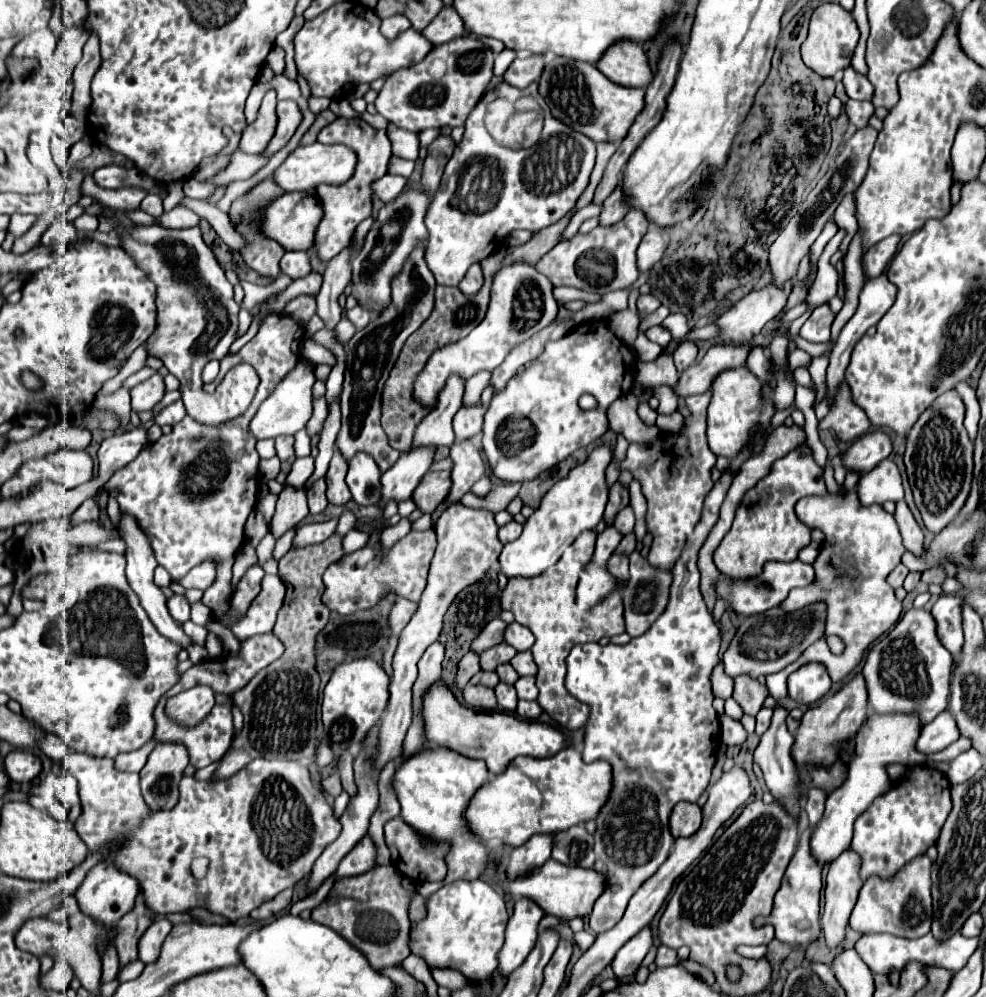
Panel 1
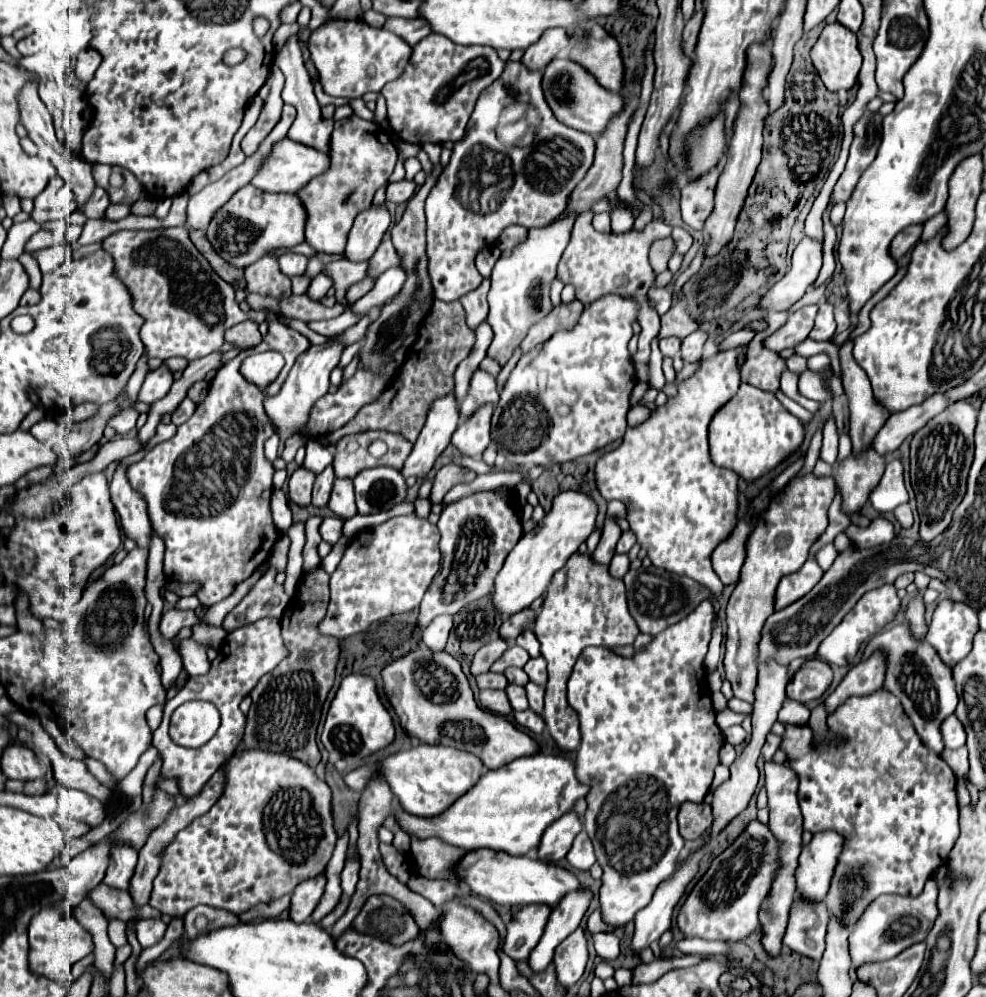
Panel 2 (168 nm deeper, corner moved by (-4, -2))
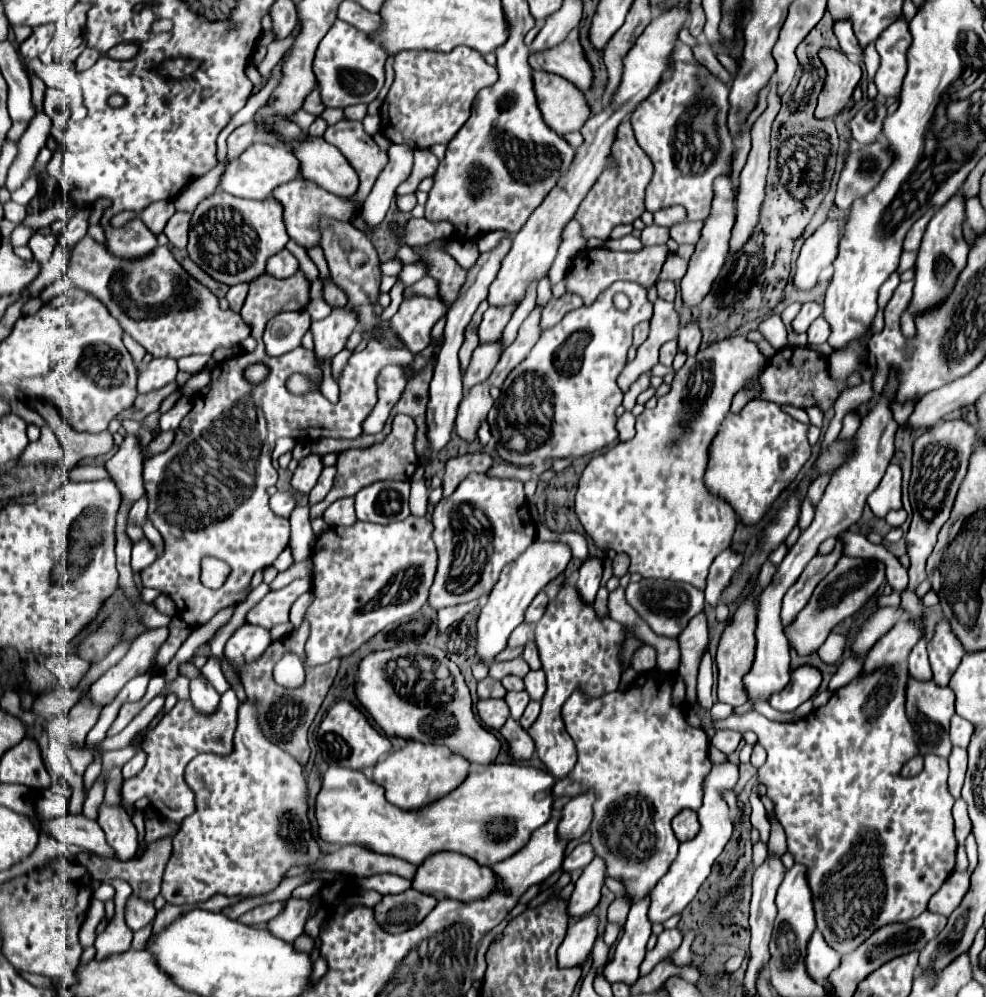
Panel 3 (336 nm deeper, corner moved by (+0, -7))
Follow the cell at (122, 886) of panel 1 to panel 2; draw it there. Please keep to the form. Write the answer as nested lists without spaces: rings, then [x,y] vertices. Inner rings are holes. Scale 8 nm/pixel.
[[[115,848],[111,854],[109,870],[103,878],[103,884],[115,890],[127,890],[133,870],[137,864],[137,852],[131,848]]]

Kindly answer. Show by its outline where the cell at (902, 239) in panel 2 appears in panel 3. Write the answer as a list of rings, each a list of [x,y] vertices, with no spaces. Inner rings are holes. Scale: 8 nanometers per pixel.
[[[929,207],[929,211],[909,229],[909,233],[907,233],[907,237],[905,237],[905,243],[903,243],[903,249],[905,249],[905,251],[917,251],[917,249],[919,249],[921,237],[923,237],[923,233],[925,233],[925,227],[927,227],[927,223],[931,221],[933,213],[935,213],[935,207]]]

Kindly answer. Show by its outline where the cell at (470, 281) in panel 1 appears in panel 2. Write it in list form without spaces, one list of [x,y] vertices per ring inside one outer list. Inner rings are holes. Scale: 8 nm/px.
[[[483,278],[481,286],[469,294],[465,294],[465,298],[461,298],[461,304],[467,312],[467,324],[469,328],[477,328],[485,318],[487,318],[487,292],[489,292],[489,278]]]

